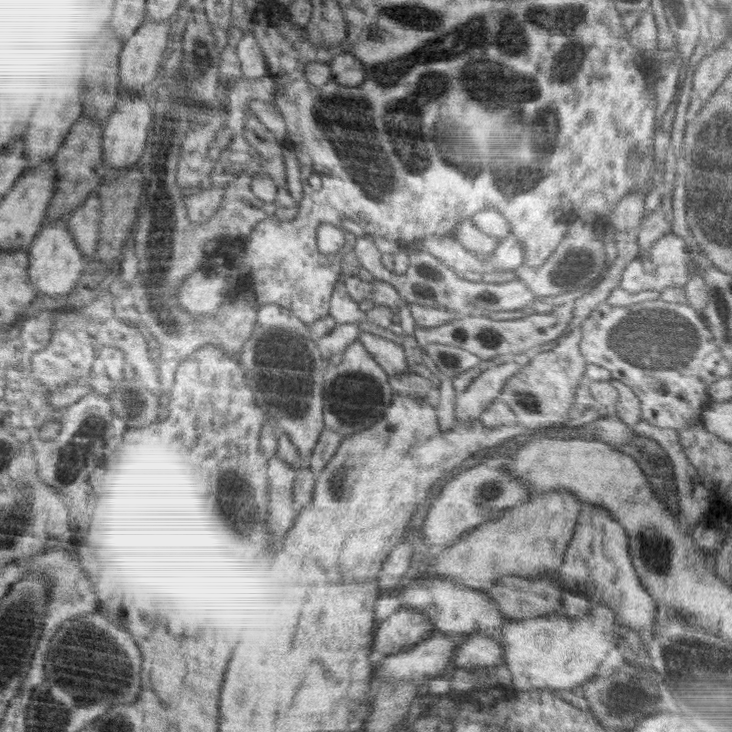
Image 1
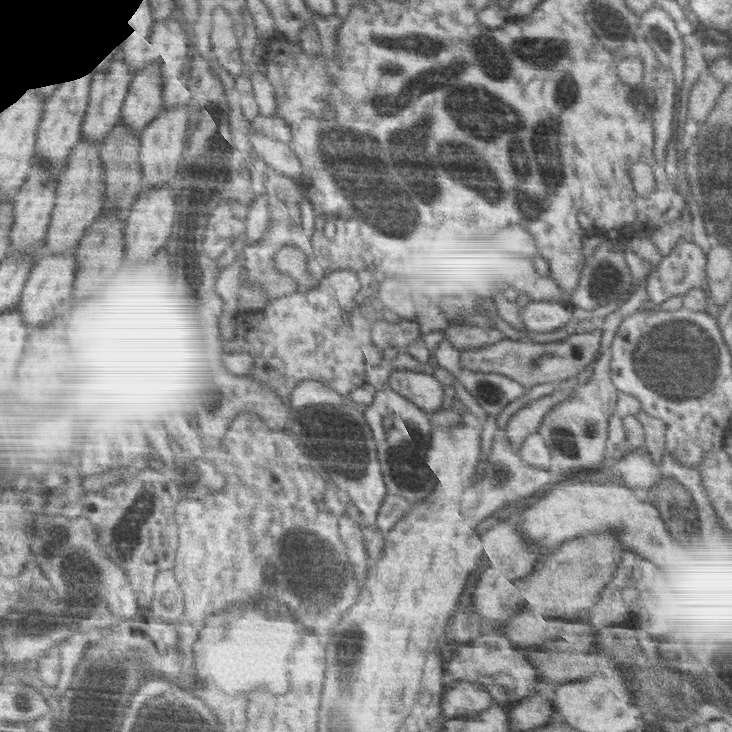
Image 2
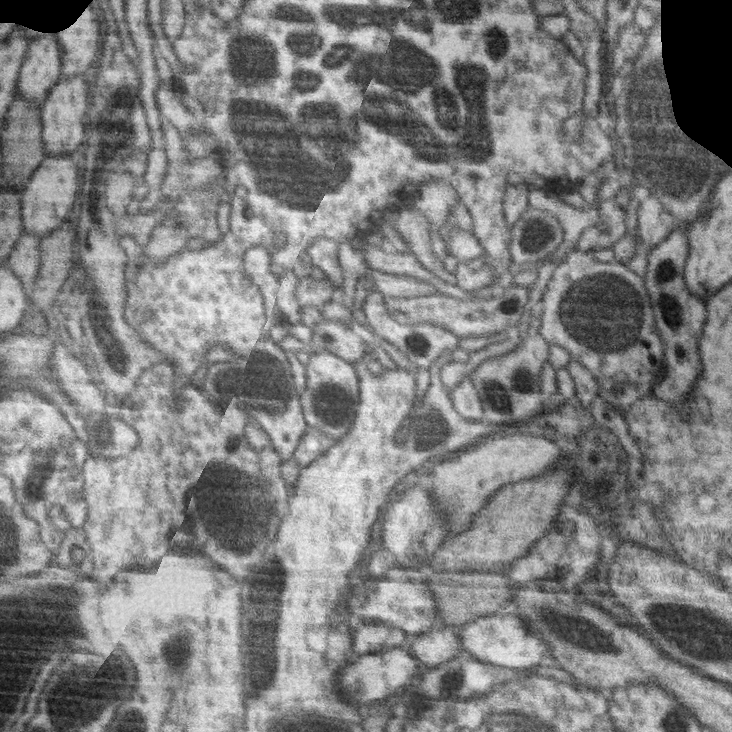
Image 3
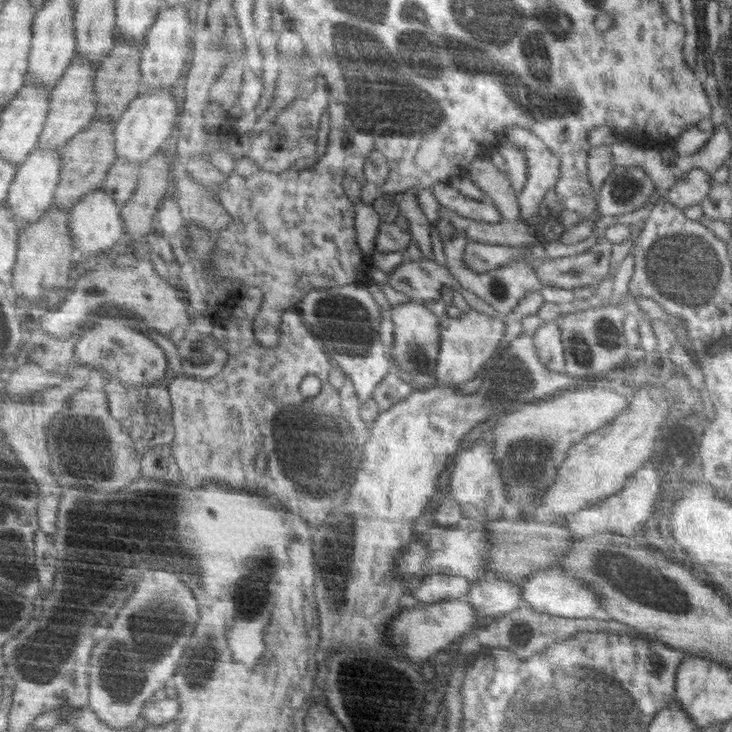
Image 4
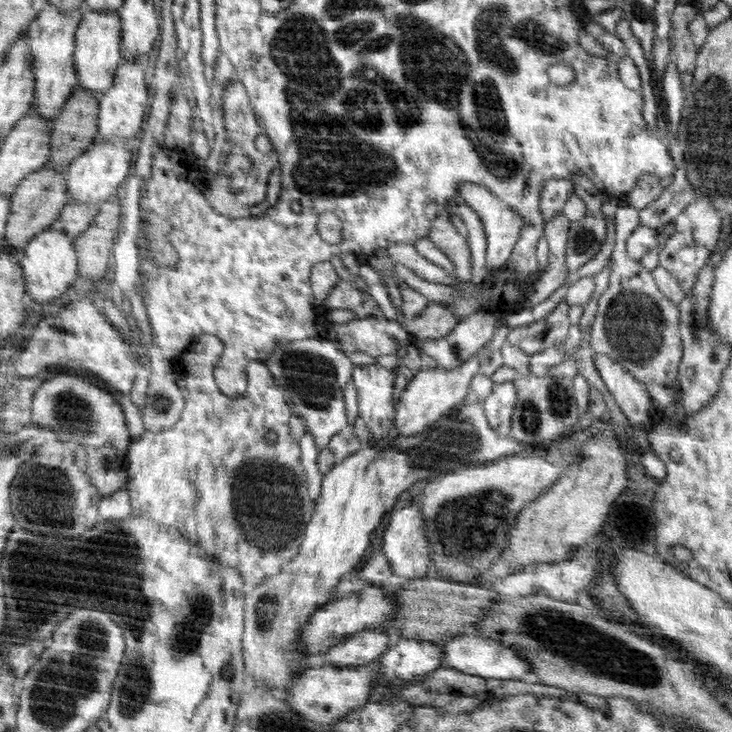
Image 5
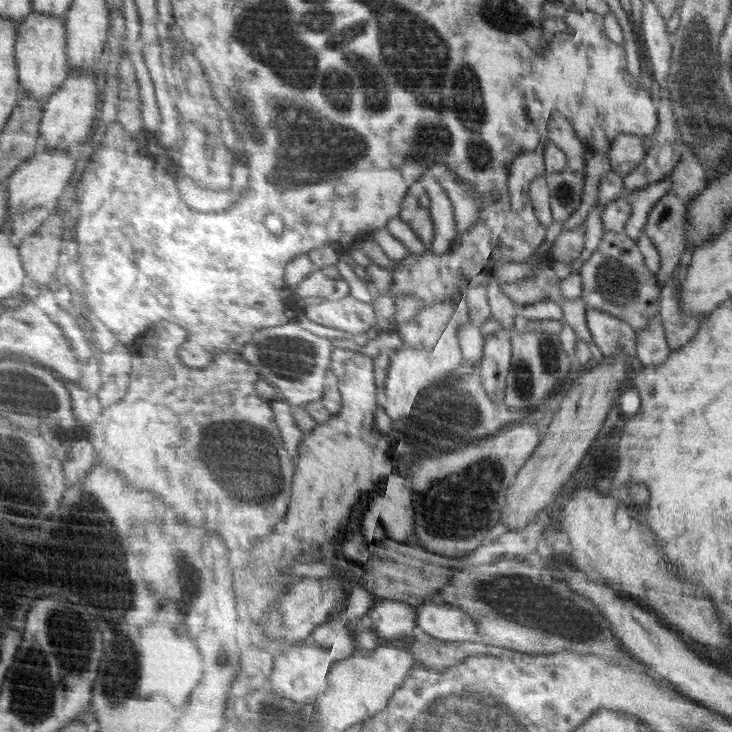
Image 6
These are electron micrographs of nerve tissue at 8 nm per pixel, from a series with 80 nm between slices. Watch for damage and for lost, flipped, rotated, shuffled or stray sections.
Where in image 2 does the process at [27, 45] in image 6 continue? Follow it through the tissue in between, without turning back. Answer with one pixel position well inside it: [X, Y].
[145, 102]

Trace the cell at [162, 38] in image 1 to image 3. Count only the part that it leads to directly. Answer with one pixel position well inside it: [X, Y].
[63, 120]

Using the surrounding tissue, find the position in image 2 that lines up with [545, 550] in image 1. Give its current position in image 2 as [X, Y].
[585, 594]

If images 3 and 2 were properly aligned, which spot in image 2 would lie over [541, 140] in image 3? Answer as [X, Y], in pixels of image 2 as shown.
[612, 186]

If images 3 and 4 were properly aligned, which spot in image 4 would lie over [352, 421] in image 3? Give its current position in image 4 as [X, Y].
[433, 368]

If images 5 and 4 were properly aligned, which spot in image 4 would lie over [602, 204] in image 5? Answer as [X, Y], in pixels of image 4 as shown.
[643, 147]

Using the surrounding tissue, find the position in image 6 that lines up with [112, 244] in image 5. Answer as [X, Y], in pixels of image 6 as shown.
[62, 241]

